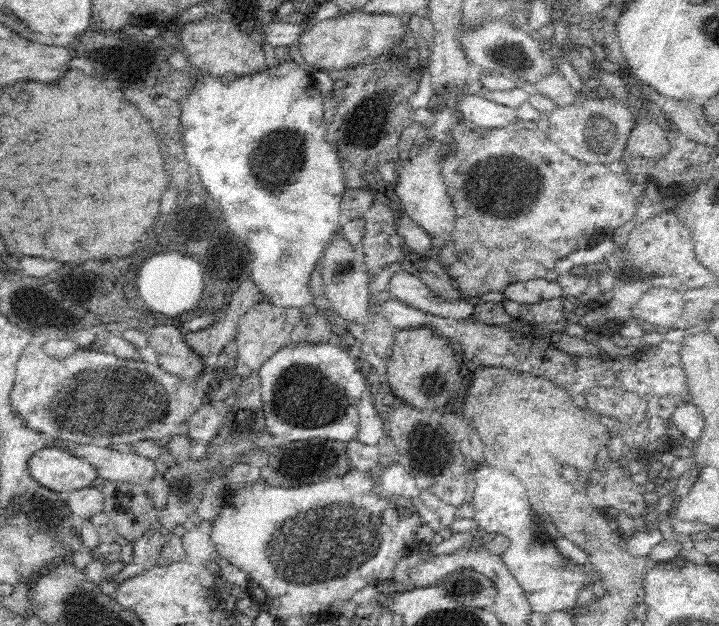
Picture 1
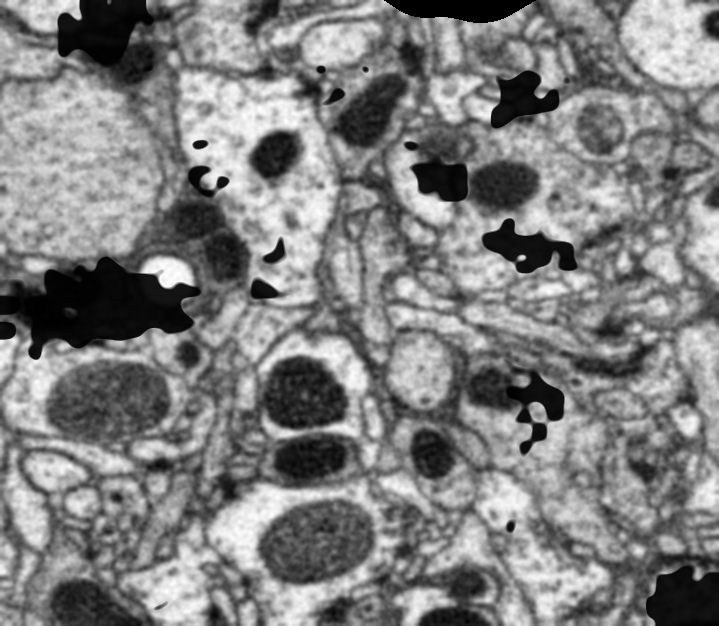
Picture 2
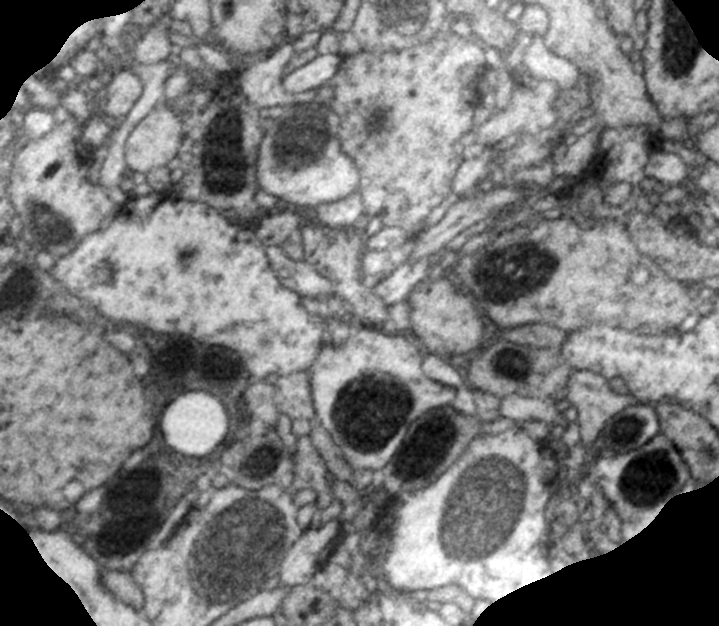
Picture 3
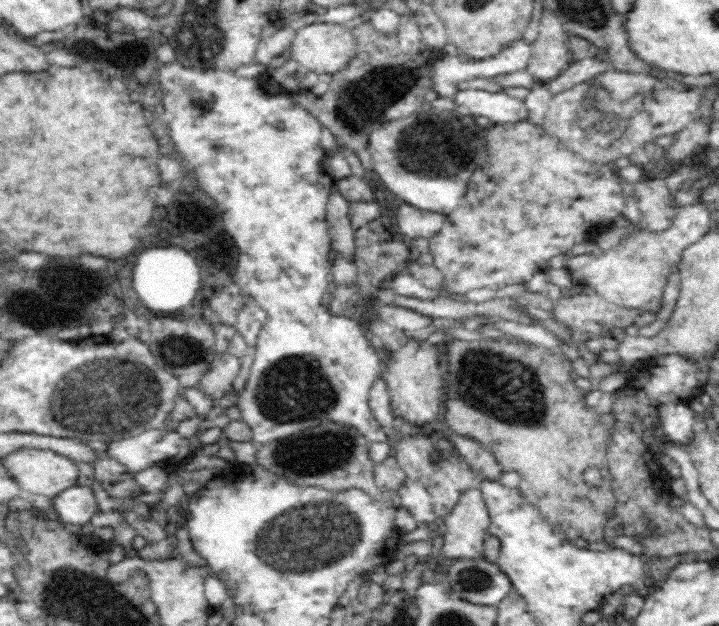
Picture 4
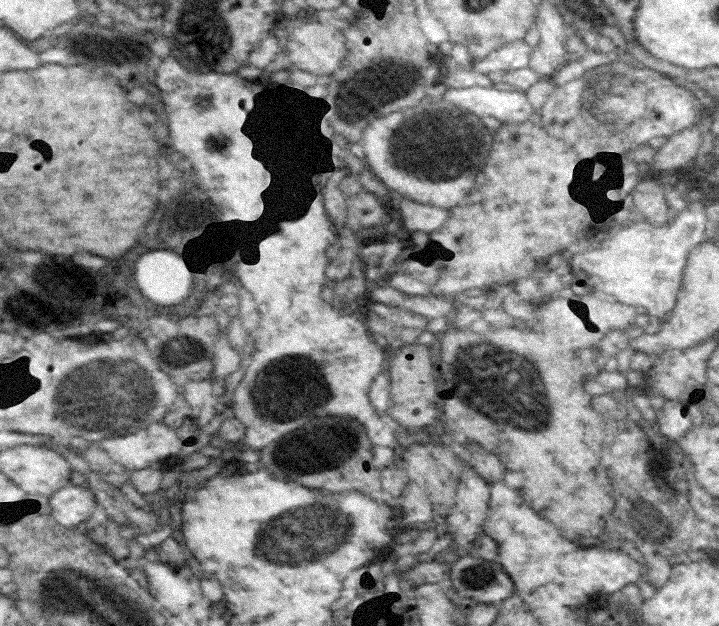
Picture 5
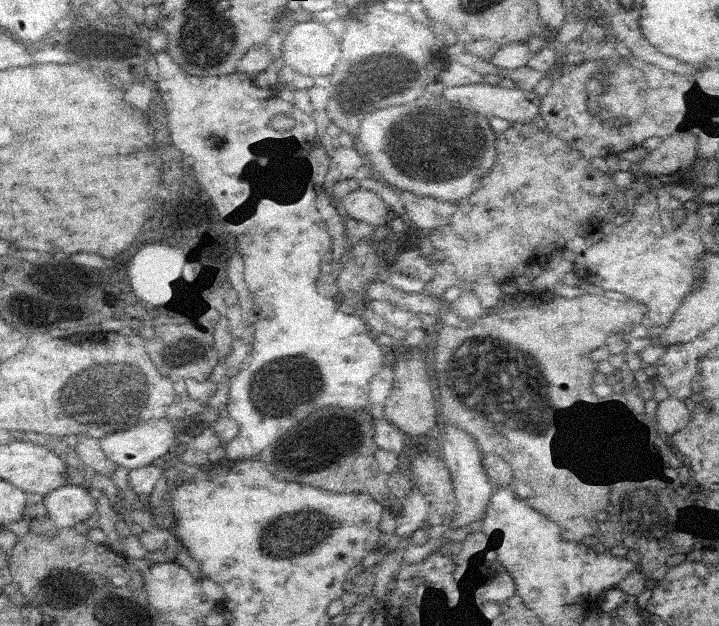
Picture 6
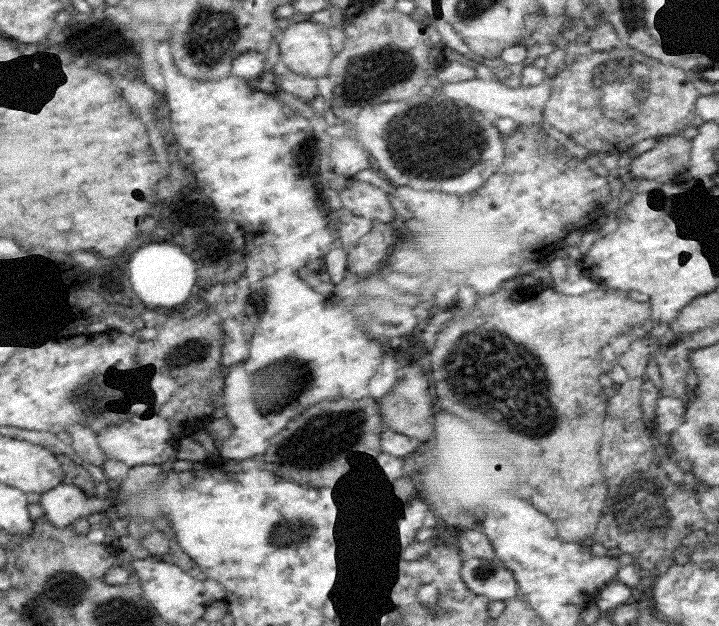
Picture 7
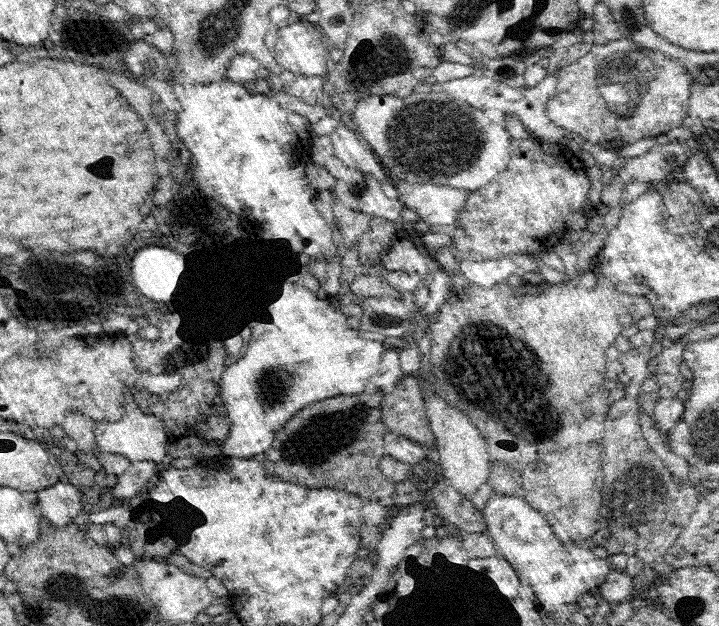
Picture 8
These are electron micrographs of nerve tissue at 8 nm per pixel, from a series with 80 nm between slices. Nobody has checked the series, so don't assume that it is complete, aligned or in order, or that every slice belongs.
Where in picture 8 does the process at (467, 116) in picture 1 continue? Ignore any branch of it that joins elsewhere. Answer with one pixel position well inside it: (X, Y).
(496, 99)

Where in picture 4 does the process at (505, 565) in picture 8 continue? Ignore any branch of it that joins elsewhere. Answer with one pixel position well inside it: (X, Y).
(476, 580)

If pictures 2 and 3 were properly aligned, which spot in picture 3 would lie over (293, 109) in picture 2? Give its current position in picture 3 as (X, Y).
(170, 212)

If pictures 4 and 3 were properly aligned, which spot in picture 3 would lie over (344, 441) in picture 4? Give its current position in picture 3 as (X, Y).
(437, 416)

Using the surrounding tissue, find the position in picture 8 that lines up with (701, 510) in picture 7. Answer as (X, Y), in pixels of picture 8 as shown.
(701, 510)

